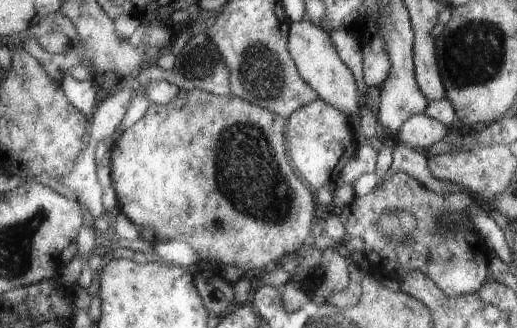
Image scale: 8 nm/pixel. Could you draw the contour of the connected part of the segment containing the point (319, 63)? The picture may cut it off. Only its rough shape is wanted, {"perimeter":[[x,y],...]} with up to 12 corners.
{"perimeter":[[293,21],[289,51],[319,97],[358,125],[357,85],[330,32]]}

